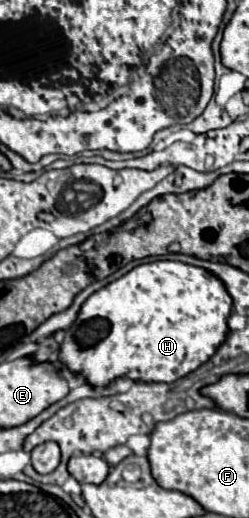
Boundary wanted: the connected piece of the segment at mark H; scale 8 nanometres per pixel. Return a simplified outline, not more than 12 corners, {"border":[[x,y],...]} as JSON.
{"border":[[144,263],[84,301],[58,365],[174,383],[228,335],[208,271]]}

